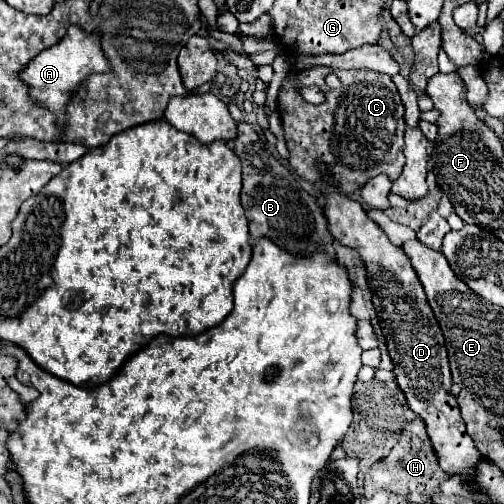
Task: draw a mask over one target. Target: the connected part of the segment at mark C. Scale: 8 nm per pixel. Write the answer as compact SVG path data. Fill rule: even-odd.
M310 68L300 72L294 80L286 78L280 86L278 92L278 114L284 126L284 138L286 138L286 146L290 150L290 166L296 170L298 176L302 176L304 180L312 182L312 184L320 184L322 182L322 164L328 166L334 184L344 192L354 192L356 188L362 188L370 178L378 176L378 174L386 174L392 182L398 178L398 174L402 172L404 166L404 130L406 130L406 122L404 122L404 106L402 100L398 96L398 90L392 82L392 78L388 74L380 74L380 72L370 72L370 70L336 70L334 74L340 78L340 88L330 90L324 82L326 74L333 72L329 68ZM316 84L324 94L326 94L326 102L324 104L308 104L298 90L302 86L312 86Z

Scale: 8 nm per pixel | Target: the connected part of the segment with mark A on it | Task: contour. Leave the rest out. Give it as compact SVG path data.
M70 26L62 42L40 52L28 64L28 68L22 72L22 80L30 86L30 96L36 102L42 102L50 112L58 116L58 120L64 120L66 104L72 98L70 92L78 86L78 82L82 82L88 74L106 72L106 70L110 70L110 64L100 50L100 38L96 34L84 34L78 26Z

